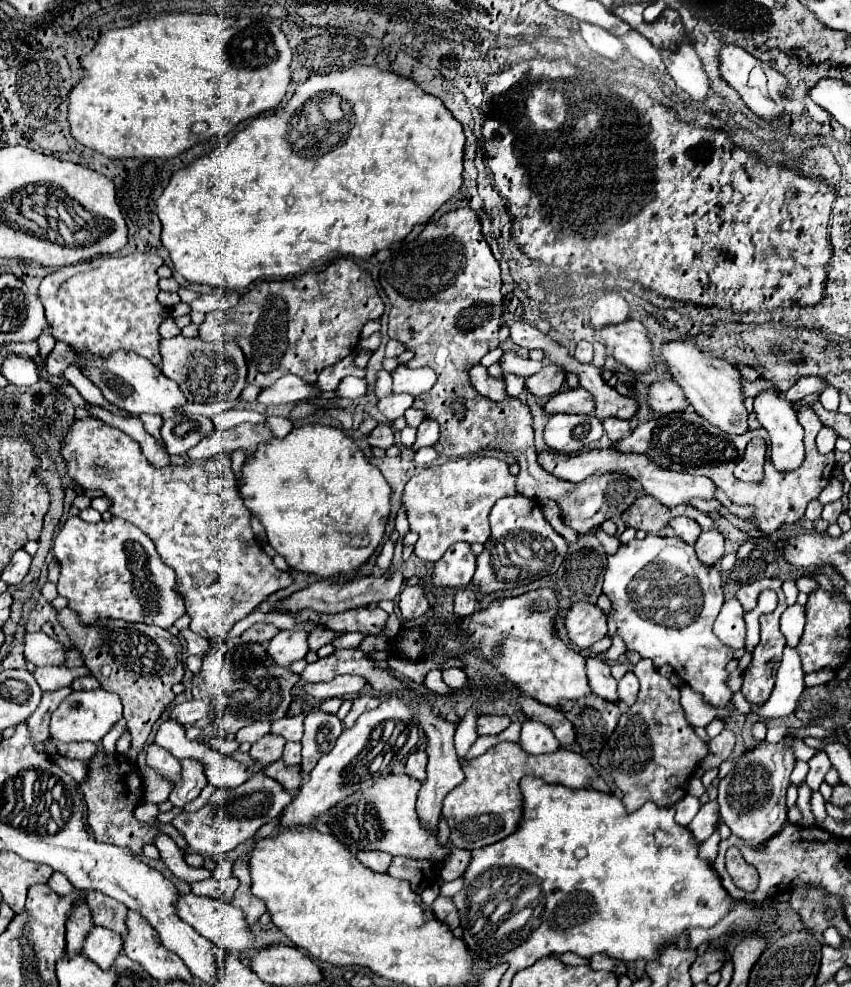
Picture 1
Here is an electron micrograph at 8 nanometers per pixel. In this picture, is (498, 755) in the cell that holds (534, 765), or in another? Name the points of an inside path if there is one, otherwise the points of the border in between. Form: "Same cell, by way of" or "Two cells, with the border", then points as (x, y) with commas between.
Same cell, by way of (516, 760)

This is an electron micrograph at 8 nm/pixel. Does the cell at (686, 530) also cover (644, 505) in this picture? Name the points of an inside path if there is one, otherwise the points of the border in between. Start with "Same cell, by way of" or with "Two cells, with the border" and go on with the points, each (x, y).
Two cells, with the border (668, 528), (669, 522), (673, 518), (684, 516), (687, 518), (692, 518), (696, 523), (699, 523), (701, 525), (702, 531)

